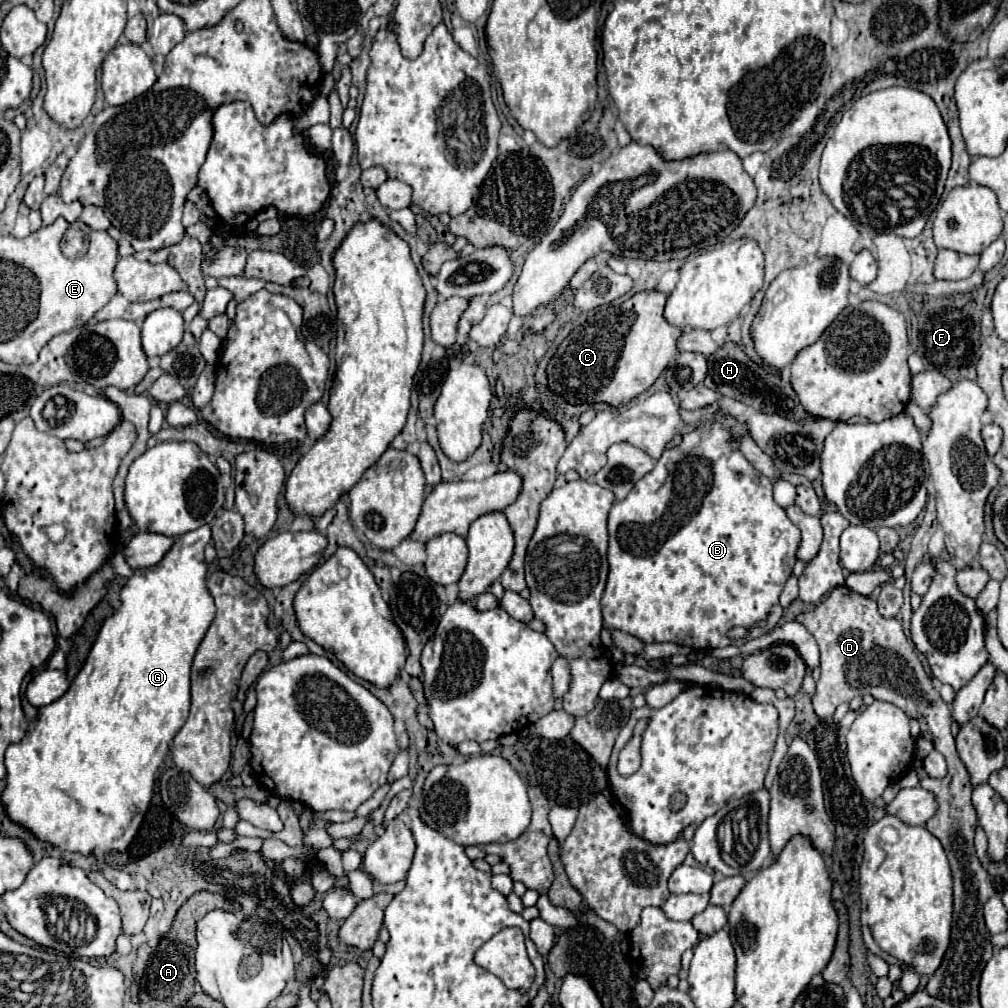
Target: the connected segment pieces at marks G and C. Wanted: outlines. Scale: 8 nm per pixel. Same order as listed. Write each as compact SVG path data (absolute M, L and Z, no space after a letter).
M205 524L177 538L159 564L133 572L121 590L121 608L103 622L89 658L71 688L59 700L39 708L39 716L25 738L11 744L5 752L7 786L1 794L5 812L17 824L25 824L41 842L63 852L97 856L101 872L109 868L105 864L109 852L127 850L133 842L150 807L155 772L169 750L169 742L189 714L191 662L215 618L215 604L205 586L207 564L203 550L209 540L211 528Z
M639 292L625 300L621 306L599 310L585 324L571 330L571 334L561 342L557 352L547 364L547 386L555 394L563 396L569 404L609 404L619 408L641 396L667 368L667 364L677 354L675 340L681 334L681 328L671 326L663 318L663 306L667 296L661 292Z

